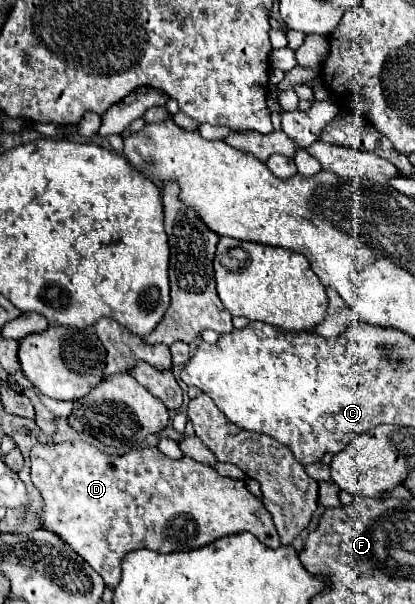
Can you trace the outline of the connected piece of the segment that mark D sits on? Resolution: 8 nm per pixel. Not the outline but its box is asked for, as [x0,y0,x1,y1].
[30,442,280,588]

